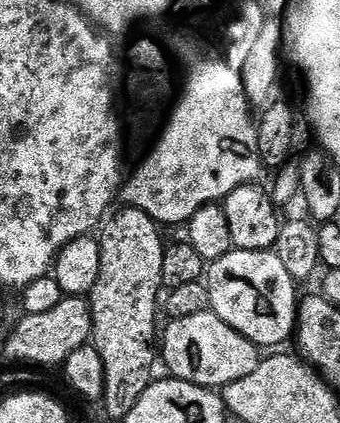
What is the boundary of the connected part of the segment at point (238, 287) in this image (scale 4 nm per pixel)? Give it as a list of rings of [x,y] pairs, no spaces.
[[[231,249],[227,255],[209,264],[204,282],[214,314],[219,315],[232,329],[236,329],[236,333],[252,341],[255,347],[278,349],[289,335],[291,338],[295,334],[300,294],[295,280],[284,269],[283,262],[273,250]]]

